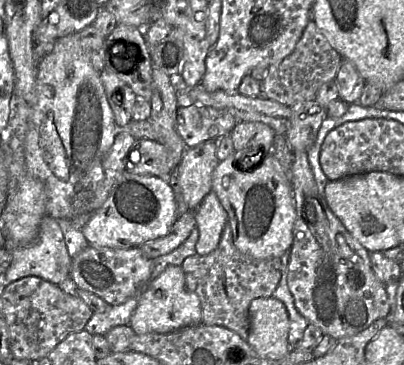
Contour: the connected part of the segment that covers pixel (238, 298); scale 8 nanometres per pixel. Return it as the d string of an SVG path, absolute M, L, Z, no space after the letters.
M229 222L223 228L217 248L208 255L194 255L182 263L187 288L197 294L202 323L222 326L247 341L250 329L249 306L256 298L271 297L281 279L281 258L256 259L241 253L233 243Z

